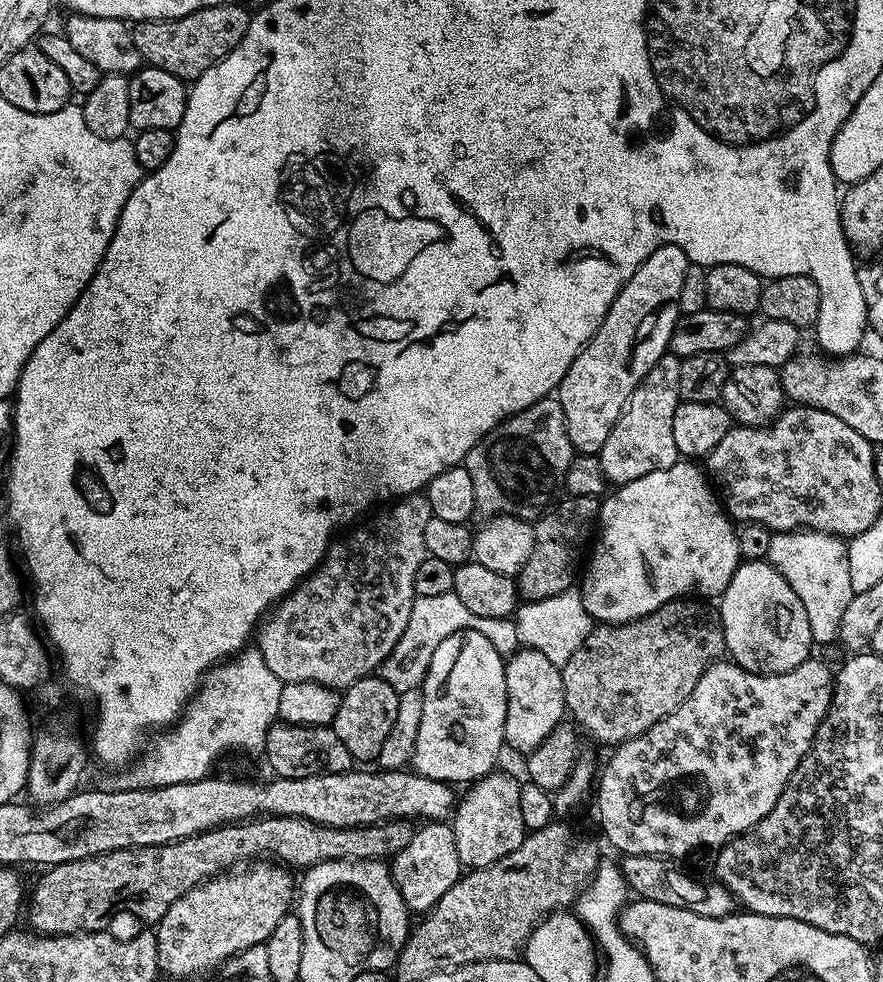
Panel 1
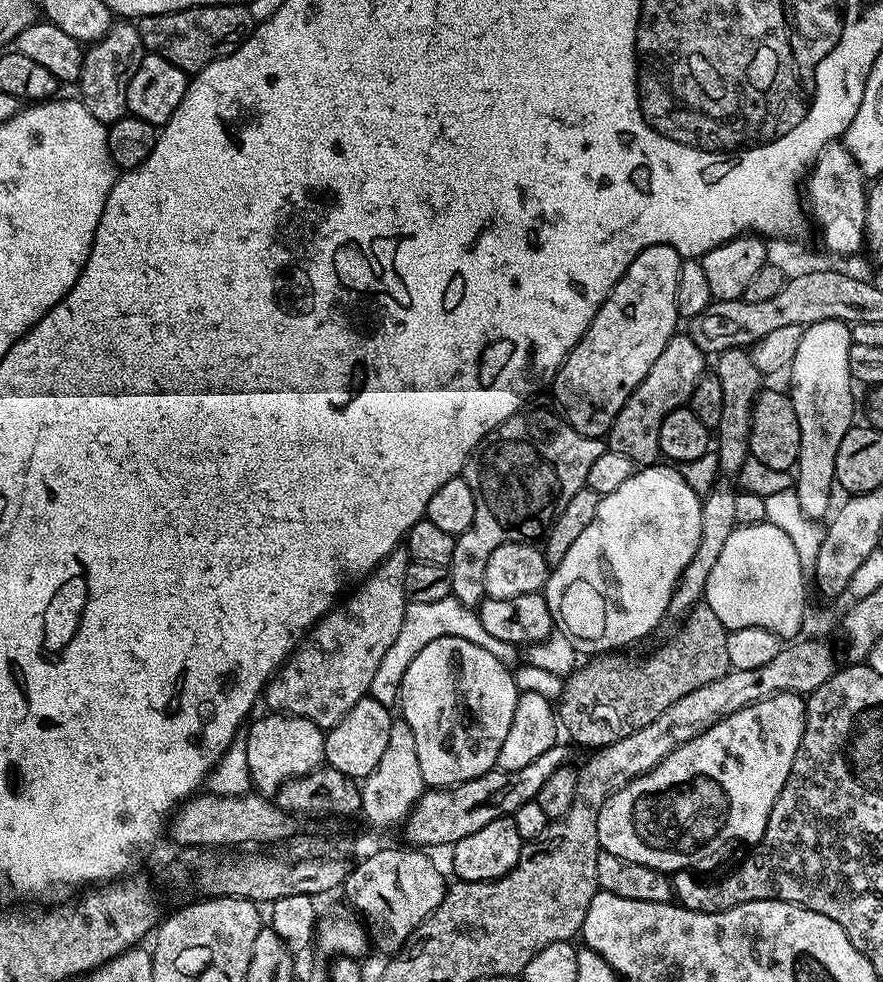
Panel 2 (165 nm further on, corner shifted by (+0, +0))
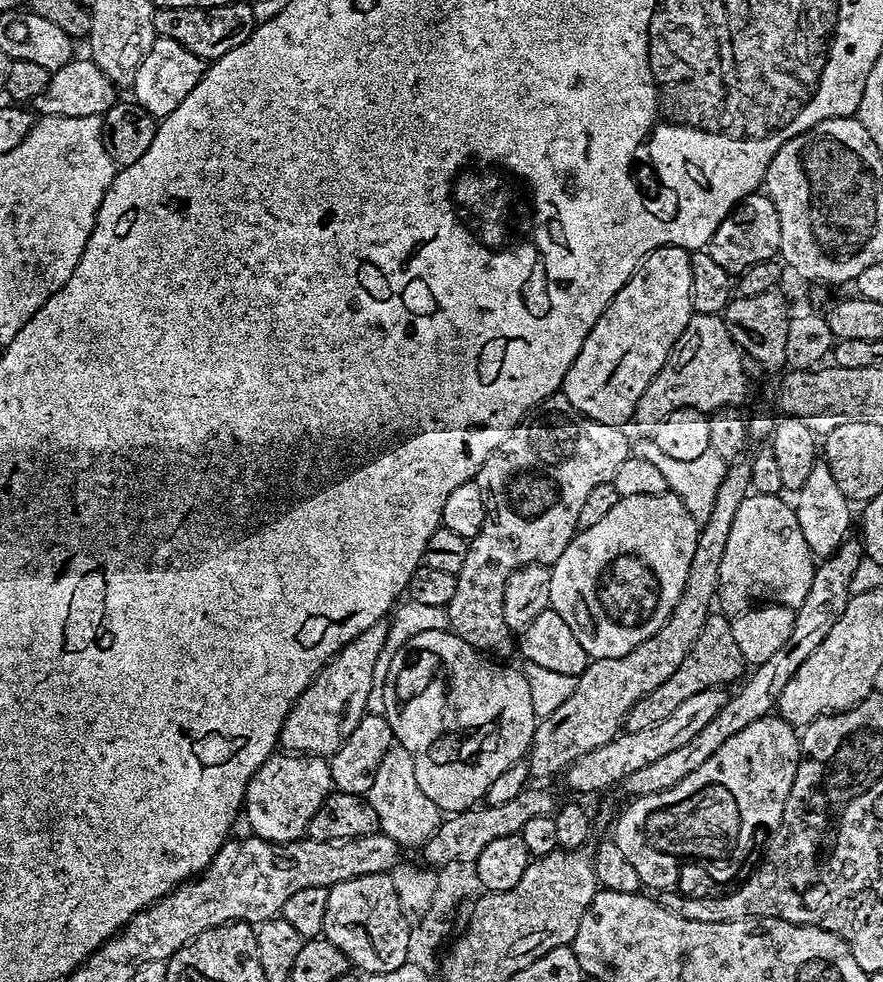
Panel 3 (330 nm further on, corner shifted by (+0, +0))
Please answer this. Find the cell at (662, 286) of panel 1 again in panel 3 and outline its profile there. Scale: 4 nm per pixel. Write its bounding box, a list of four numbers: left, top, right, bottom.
[562,246,692,425]

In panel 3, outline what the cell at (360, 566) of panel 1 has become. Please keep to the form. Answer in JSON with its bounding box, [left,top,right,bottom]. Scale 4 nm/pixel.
[280,619,388,756]

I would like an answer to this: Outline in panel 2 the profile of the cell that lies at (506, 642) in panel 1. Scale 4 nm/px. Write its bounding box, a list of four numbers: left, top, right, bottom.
[369,596,522,708]

